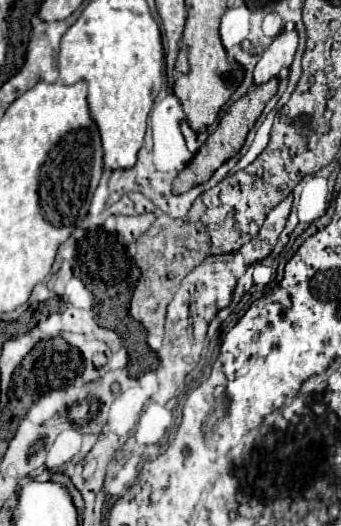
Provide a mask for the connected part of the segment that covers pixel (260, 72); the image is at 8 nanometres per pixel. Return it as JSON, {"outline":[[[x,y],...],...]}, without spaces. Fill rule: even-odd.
{"outline":[[[294,29],[282,31],[260,57],[254,69],[254,85],[268,83],[272,77],[278,77],[282,69],[288,69],[294,61],[296,47],[298,47],[298,33]]]}

